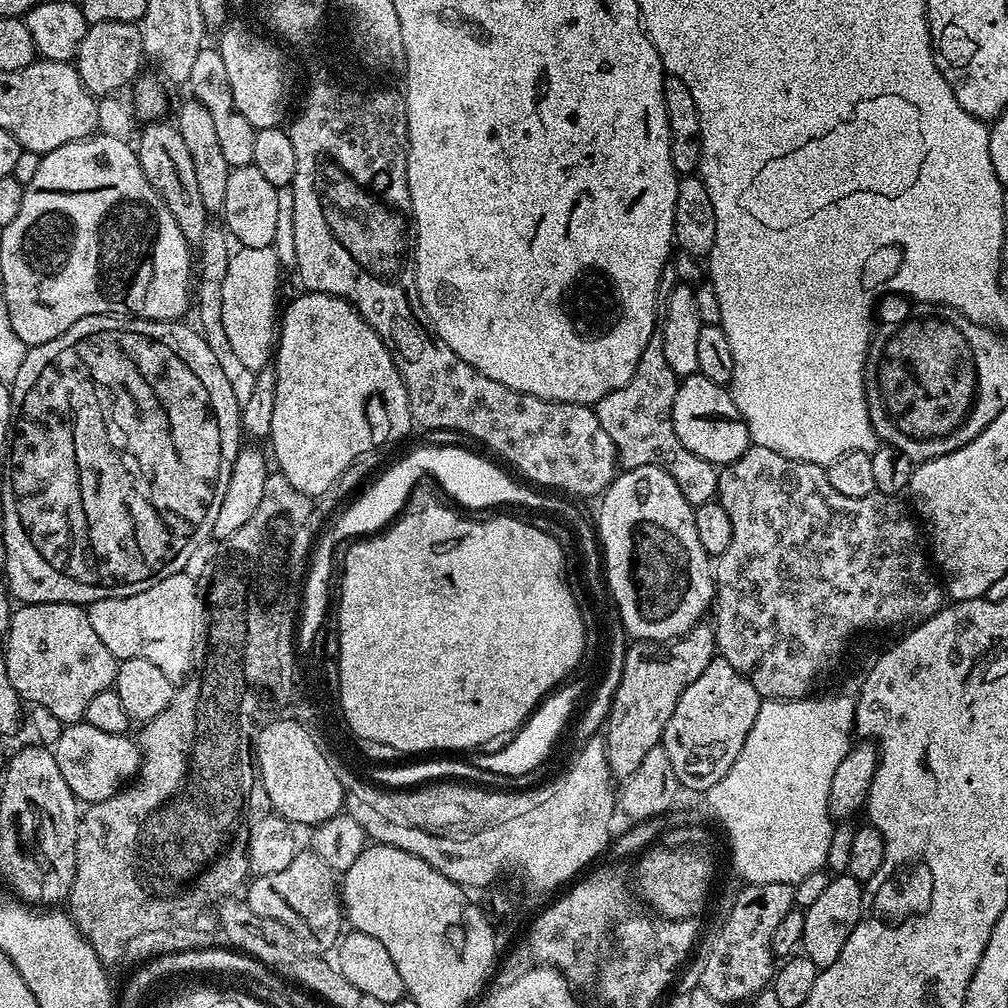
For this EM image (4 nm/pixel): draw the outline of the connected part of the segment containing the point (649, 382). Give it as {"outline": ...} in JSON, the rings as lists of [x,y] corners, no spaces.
{"outline":[[[654,334],[642,350],[642,358],[638,362],[636,372],[618,390],[606,394],[594,405],[598,422],[602,422],[602,430],[610,434],[610,442],[616,447],[616,459],[621,469],[637,468],[638,466],[658,466],[672,475],[678,482],[678,490],[690,505],[705,504],[716,500],[718,493],[717,465],[698,458],[682,442],[678,442],[678,434],[674,434],[672,407],[678,378],[674,370],[666,362],[666,354],[662,354],[662,342],[659,335]]]}

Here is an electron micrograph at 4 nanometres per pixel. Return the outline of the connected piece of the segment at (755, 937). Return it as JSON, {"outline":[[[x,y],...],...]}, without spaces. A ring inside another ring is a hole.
{"outline":[[[770,882],[750,884],[741,889],[700,968],[698,980],[699,987],[704,988],[706,994],[718,998],[725,1006],[732,1006],[735,1000],[751,1001],[752,997],[771,985],[774,975],[774,930],[778,930],[778,922],[786,918],[796,903],[796,890],[791,884]]]}

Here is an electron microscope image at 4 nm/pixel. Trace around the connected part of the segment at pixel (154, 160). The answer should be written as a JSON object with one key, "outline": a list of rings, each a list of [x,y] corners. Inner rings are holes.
{"outline":[[[148,122],[143,125],[140,144],[135,145],[136,157],[142,166],[142,174],[154,186],[154,190],[162,198],[166,210],[174,214],[174,222],[178,222],[178,230],[188,240],[189,245],[199,245],[210,223],[210,213],[206,210],[206,202],[202,202],[202,194],[198,191],[198,177],[194,174],[194,162],[190,158],[190,150],[186,150],[186,142],[182,142],[182,134],[175,123]]]}

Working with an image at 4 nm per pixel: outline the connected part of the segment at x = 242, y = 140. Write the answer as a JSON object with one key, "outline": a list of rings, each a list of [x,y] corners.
{"outline":[[[206,46],[198,54],[194,66],[190,69],[190,78],[186,85],[191,99],[202,102],[206,110],[210,110],[210,118],[214,121],[214,130],[218,134],[222,154],[229,168],[247,168],[254,158],[254,138],[256,129],[242,118],[242,114],[234,106],[234,94],[230,94],[230,77],[226,74],[226,65],[222,63],[219,47]]]}

